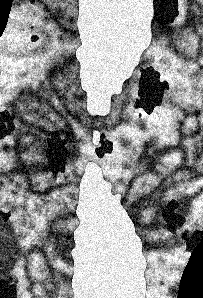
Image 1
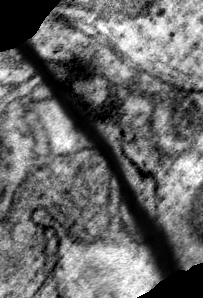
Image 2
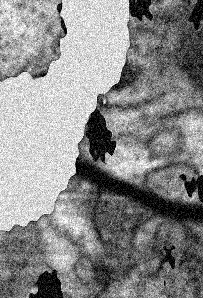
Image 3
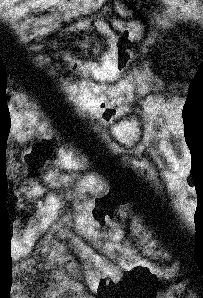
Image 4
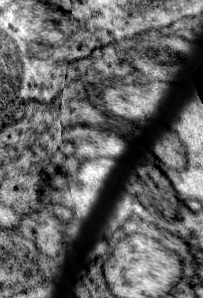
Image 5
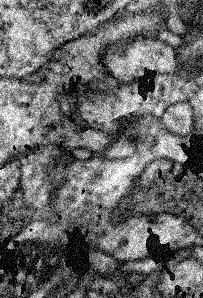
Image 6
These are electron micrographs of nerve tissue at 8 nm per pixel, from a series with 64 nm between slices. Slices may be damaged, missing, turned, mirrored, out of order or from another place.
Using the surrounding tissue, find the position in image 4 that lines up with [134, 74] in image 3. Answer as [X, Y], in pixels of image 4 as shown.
[101, 48]

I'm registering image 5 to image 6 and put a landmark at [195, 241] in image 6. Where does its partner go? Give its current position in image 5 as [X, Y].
[150, 222]

